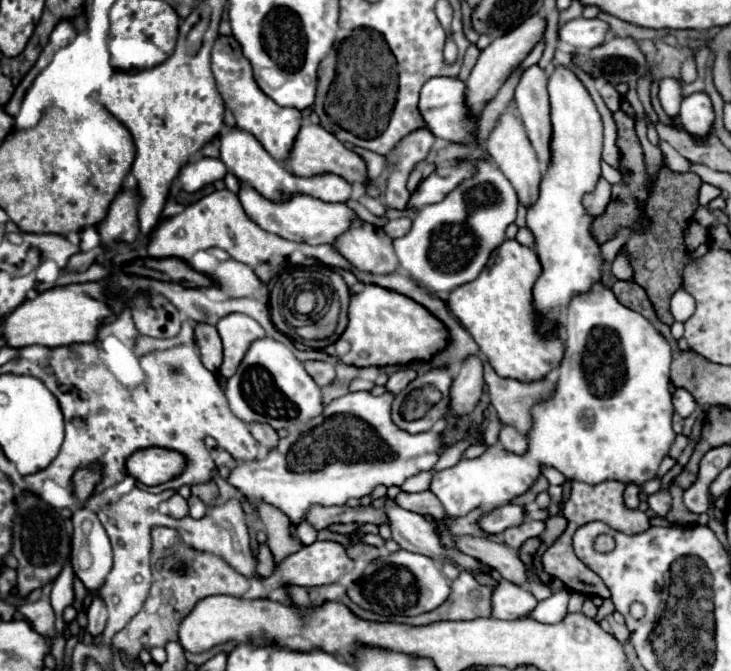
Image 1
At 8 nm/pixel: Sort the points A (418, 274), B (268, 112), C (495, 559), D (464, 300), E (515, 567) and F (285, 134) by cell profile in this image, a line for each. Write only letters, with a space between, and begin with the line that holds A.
A
B F
C E
D

